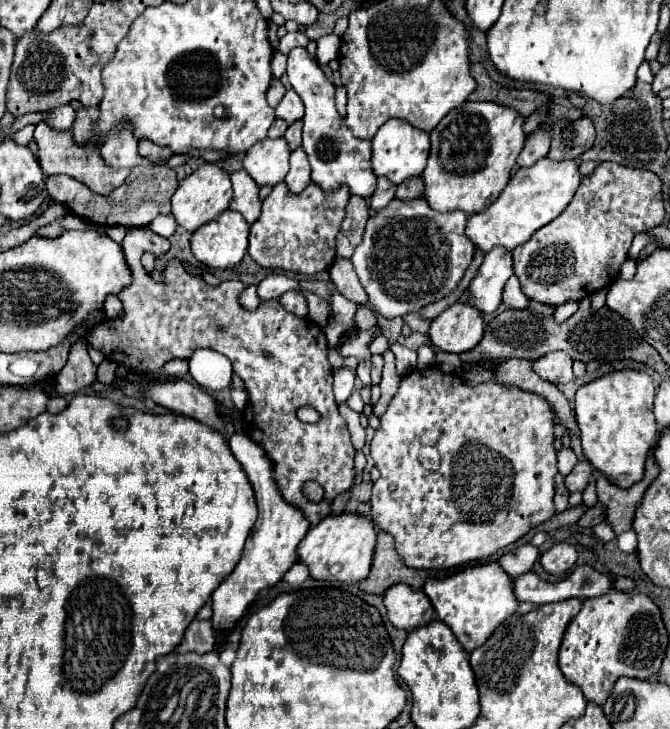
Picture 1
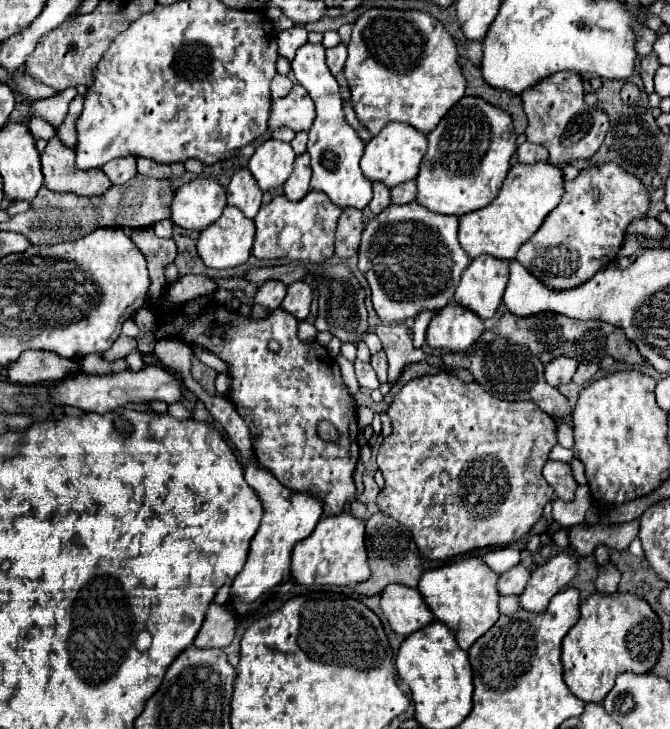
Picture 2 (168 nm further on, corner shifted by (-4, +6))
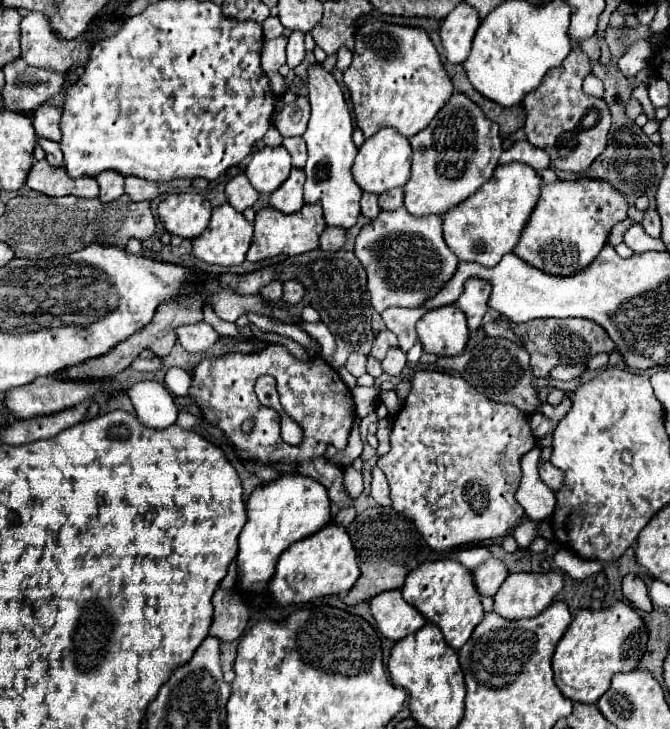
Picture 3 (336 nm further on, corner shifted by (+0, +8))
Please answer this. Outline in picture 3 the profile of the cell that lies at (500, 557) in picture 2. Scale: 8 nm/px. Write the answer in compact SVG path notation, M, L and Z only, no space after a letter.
M466 548L466 550L460 550L456 556L454 556L462 566L466 566L468 570L474 570L474 566L480 566L486 558L490 558L490 552L488 548Z

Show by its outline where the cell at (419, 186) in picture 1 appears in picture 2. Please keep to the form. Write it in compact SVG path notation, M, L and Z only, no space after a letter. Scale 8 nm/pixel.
M416 180L404 182L400 186L392 188L392 202L394 204L408 204L416 200Z

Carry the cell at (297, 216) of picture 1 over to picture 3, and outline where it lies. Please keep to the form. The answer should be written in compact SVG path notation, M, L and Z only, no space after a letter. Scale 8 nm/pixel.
M304 206L302 210L298 210L294 214L282 214L278 210L264 208L264 210L256 212L254 238L252 238L252 246L246 254L246 260L260 262L264 258L272 258L278 254L298 256L298 254L310 252L318 246L318 238L324 232L324 228L326 228L326 224L322 222L322 208L320 206Z

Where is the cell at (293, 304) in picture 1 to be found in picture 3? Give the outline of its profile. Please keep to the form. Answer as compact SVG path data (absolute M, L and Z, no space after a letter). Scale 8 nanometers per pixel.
M288 280L288 282L284 282L284 296L282 296L282 300L286 302L286 304L298 304L300 300L304 298L304 286L298 282L298 280Z

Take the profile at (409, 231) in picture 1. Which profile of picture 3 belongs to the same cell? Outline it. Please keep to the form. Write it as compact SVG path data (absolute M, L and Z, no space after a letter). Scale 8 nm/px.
M406 208L380 212L376 220L360 230L354 252L368 274L368 292L376 312L392 306L422 306L450 280L458 266L458 258L450 254L442 238L442 218L414 218L406 214Z

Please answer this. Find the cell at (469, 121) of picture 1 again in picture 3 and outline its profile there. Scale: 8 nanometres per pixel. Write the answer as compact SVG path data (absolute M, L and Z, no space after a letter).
M452 94L450 100L434 116L434 120L422 132L410 138L410 146L414 156L412 156L412 176L404 186L404 208L414 216L428 216L428 214L442 216L448 208L464 202L486 180L490 180L502 154L502 140L498 136L498 126L490 122L482 114L482 110L478 110L478 106L474 106L474 102L464 94Z

